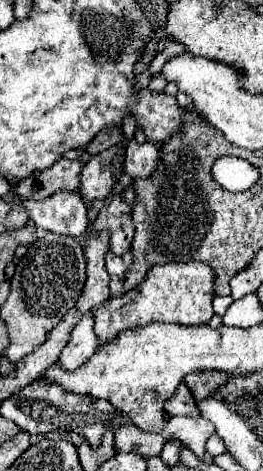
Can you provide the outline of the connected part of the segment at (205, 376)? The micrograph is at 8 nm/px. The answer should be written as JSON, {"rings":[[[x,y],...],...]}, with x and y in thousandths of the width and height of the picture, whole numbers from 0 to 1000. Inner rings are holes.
{"rings":[[[745,788],[745,792],[722,792],[700,800],[700,813],[730,830],[745,856],[760,856],[760,847],[783,847],[791,839],[806,839],[821,830],[821,822],[837,822],[859,809],[867,809],[867,796],[852,788]]]}

